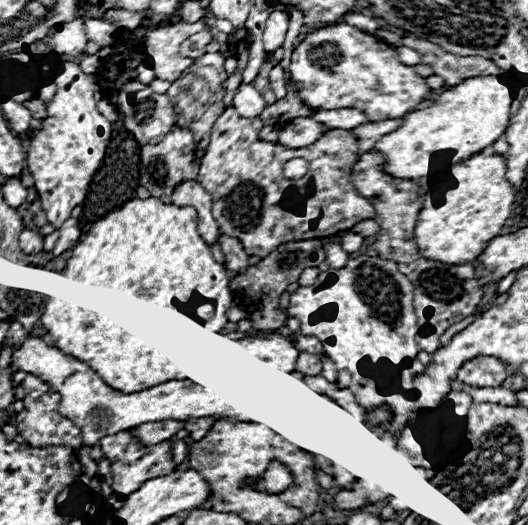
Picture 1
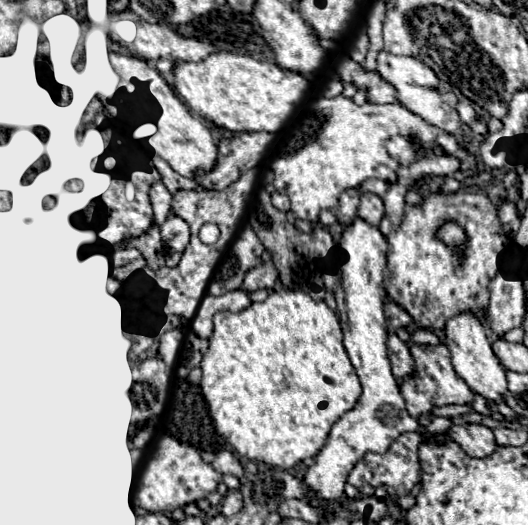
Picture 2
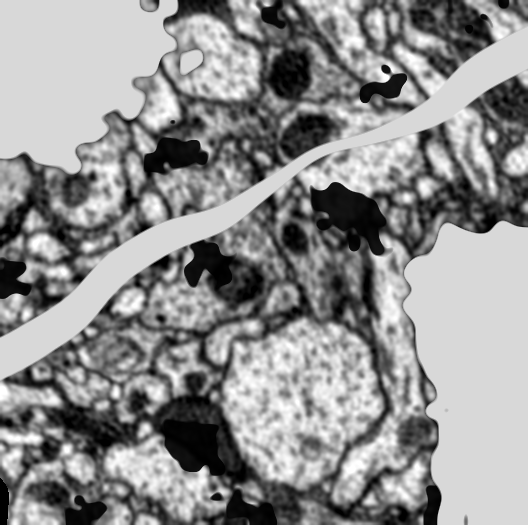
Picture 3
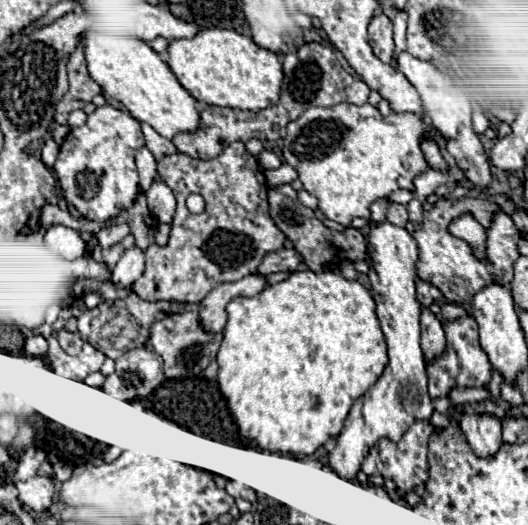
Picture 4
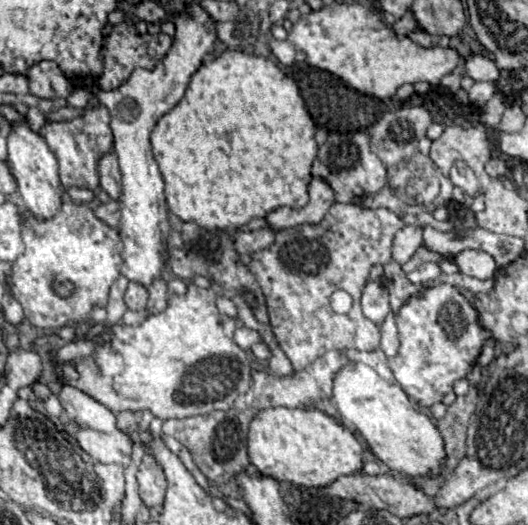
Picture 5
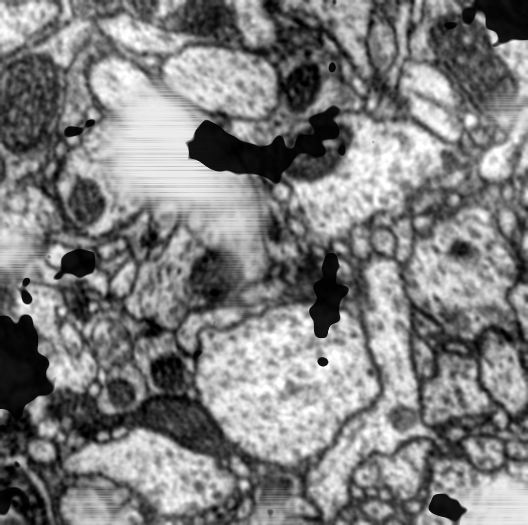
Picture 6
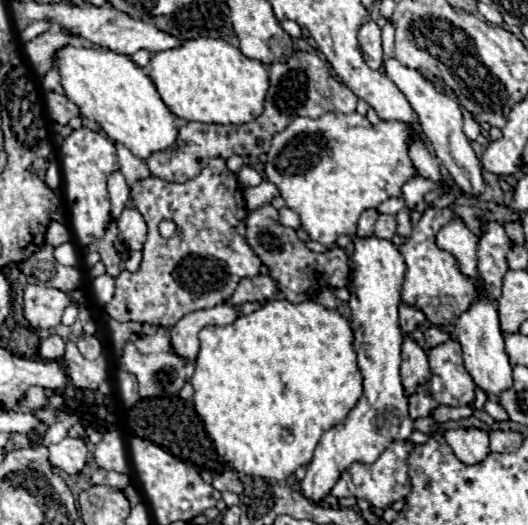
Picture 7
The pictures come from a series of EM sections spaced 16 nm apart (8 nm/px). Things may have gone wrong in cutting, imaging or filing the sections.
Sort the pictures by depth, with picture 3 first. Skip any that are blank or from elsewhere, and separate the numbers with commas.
3, 7, 4, 1, 2, 5, 6

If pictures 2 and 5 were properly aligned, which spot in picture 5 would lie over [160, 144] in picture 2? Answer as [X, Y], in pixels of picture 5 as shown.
[385, 394]

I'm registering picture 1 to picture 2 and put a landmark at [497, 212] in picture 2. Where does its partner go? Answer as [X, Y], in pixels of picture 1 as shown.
[301, 522]

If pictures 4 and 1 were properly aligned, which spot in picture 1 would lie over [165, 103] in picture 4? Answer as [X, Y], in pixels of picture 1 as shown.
[430, 146]

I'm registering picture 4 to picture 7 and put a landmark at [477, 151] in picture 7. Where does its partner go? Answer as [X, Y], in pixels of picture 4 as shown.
[486, 146]

